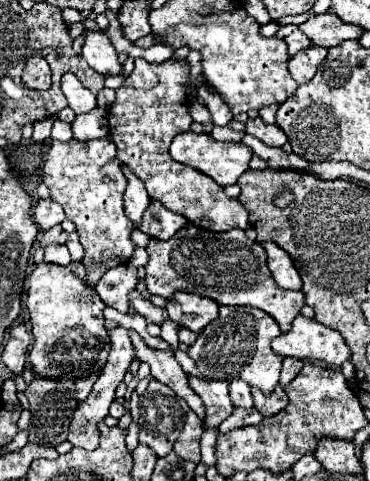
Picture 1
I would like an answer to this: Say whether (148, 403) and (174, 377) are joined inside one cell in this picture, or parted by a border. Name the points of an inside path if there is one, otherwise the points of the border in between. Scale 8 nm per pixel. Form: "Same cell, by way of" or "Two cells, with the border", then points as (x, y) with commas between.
Two cells, with the border (154, 380), (161, 381), (162, 384), (168, 385), (177, 394), (177, 397), (180, 397), (182, 400), (186, 401), (186, 404), (189, 405), (190, 410)

